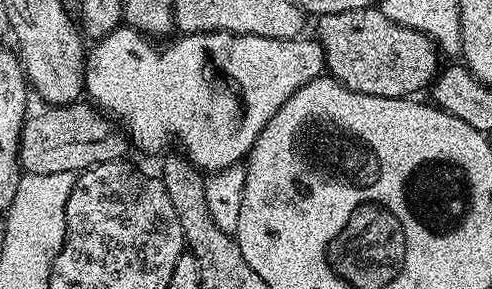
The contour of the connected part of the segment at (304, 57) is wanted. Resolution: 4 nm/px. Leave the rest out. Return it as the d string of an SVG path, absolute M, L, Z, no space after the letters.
M127 24L117 26L107 36L99 39L93 45L96 46L93 50L91 47L87 51L84 64L84 89L87 97L105 115L111 116L113 119L120 118L121 123L119 122L119 125L126 131L133 147L141 146L142 149L156 154L159 150L165 149L164 151L167 151L169 149L169 147L167 148L168 141L171 138L177 138L181 146L179 146L179 149L183 151L188 161L204 172L219 172L228 169L229 166L243 163L247 159L248 153L254 148L258 136L264 131L266 124L270 124L270 120L282 108L282 104L286 104L286 100L290 100L290 96L294 96L294 92L298 92L298 88L302 88L310 80L321 77L326 70L322 44L312 36L301 36L290 40L274 40L266 36L250 36L249 34L185 34L177 37L177 39L177 42L169 41L167 43L169 46L164 51L160 51L156 47L159 45L153 39L145 38L143 34L139 34L131 26Z

